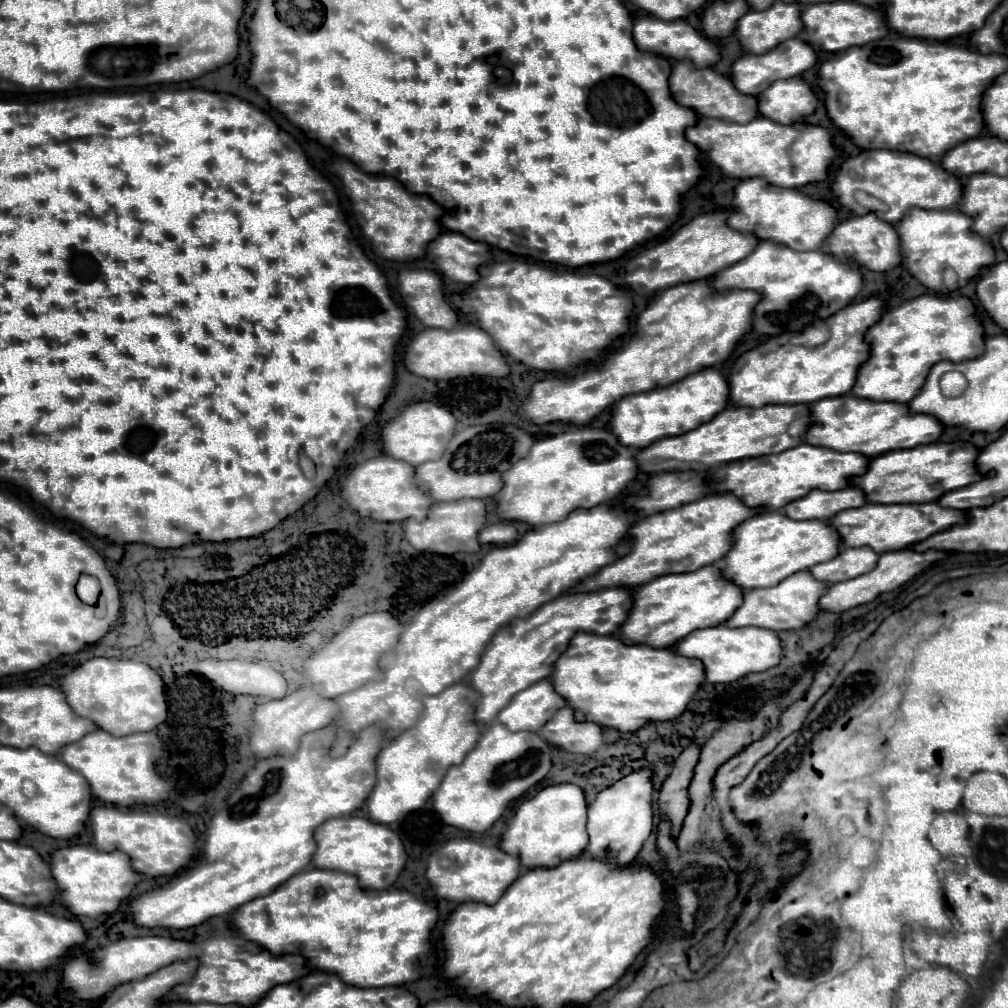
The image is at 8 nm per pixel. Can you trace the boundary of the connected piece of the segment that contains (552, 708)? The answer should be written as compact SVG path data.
M542 679L514 695L498 713L498 721L510 731L538 731L566 701L554 691L548 679Z

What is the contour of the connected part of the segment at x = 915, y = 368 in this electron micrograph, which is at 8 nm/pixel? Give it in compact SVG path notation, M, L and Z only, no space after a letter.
M920 295L882 315L866 335L870 357L860 365L852 395L868 401L892 399L910 403L926 383L928 371L938 361L964 361L982 355L984 331L974 317L974 305L968 297Z

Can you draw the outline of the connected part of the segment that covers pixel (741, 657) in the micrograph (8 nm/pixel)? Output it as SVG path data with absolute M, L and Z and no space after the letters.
M716 625L710 629L698 629L680 639L674 645L678 655L688 655L692 659L700 659L704 663L704 673L708 683L730 683L754 671L766 671L780 663L782 647L776 631L758 629L758 627L740 627L730 629L724 625Z

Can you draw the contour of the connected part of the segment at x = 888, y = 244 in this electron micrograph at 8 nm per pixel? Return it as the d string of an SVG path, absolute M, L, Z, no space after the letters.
M868 213L864 217L850 217L838 223L828 235L826 245L828 251L836 255L836 259L844 259L844 263L860 263L860 267L866 267L870 271L890 271L902 261L896 229L890 223L878 219L874 213Z

